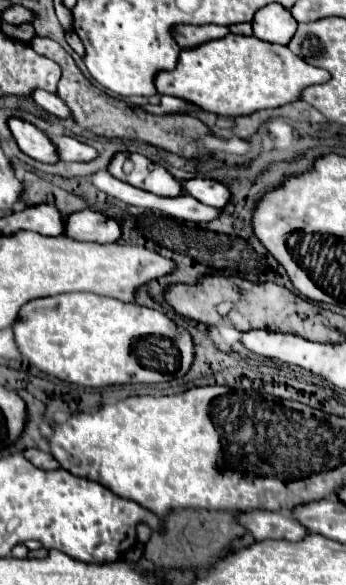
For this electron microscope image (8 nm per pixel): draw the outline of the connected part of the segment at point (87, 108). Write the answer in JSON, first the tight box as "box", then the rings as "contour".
{"box":[31,36,211,158],"contour":[[[35,36],[31,42],[33,42],[33,48],[35,48],[37,54],[51,58],[53,62],[57,62],[61,66],[63,76],[59,80],[59,92],[57,94],[71,106],[73,118],[79,124],[83,124],[85,128],[89,128],[93,134],[105,136],[105,138],[127,138],[127,140],[147,142],[151,146],[179,154],[183,158],[201,158],[205,154],[205,150],[199,146],[199,138],[211,134],[211,130],[201,120],[197,120],[195,116],[189,116],[189,114],[173,114],[173,116],[157,116],[155,114],[153,116],[139,106],[129,106],[123,100],[111,98],[111,96],[107,96],[105,92],[97,90],[93,84],[87,82],[83,72],[77,68],[75,60],[63,50],[61,44],[57,44],[55,40],[49,40],[49,38],[39,38],[39,36]]]}

